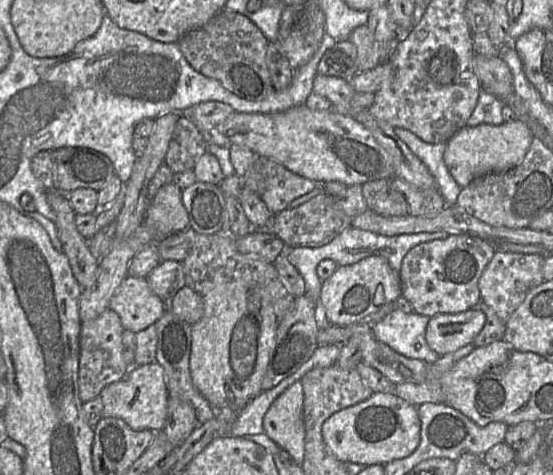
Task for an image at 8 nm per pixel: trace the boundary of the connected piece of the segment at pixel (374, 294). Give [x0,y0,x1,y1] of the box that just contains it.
[319,255,402,325]

